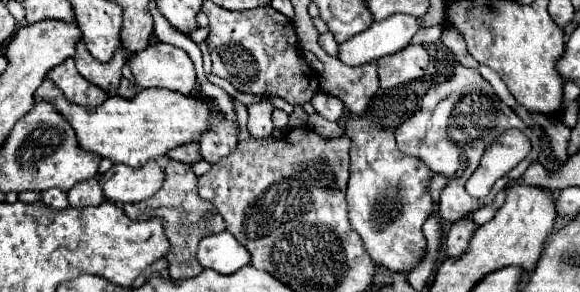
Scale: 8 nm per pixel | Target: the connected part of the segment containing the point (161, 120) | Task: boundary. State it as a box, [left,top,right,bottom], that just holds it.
[35,81,223,167]

